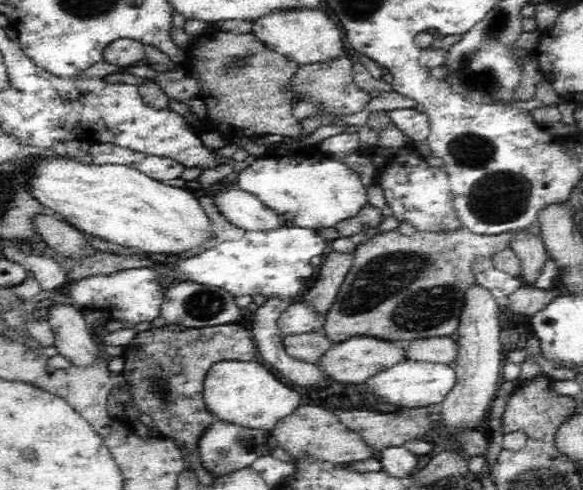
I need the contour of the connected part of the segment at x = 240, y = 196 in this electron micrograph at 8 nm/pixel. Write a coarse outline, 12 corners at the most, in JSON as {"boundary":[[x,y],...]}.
{"boundary":[[238,187],[212,194],[212,205],[236,227],[266,231],[283,216]]}

